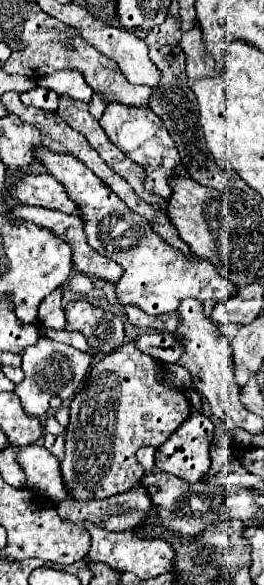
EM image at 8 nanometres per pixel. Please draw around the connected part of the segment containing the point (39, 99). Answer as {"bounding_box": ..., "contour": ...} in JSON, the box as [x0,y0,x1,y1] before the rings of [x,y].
{"bounding_box":[20,87,58,111],"contour":[[[36,87],[32,91],[24,91],[20,95],[24,105],[32,105],[38,109],[46,109],[46,111],[56,111],[58,109],[58,93],[54,93],[52,89],[44,89],[44,87]]]}

